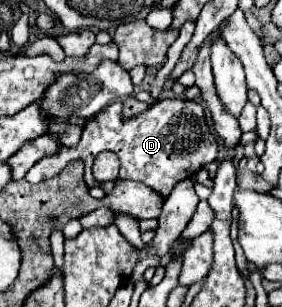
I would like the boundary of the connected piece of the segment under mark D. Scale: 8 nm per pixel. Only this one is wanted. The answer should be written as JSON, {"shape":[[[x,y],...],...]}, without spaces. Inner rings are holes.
{"shape":[[[162,99],[160,103],[152,105],[144,113],[122,121],[122,101],[114,101],[108,105],[102,113],[92,117],[92,121],[86,123],[82,137],[76,147],[60,147],[58,153],[42,157],[28,173],[26,181],[30,183],[40,183],[44,179],[50,179],[58,175],[68,161],[82,159],[86,165],[86,185],[88,187],[104,187],[106,193],[110,193],[110,187],[114,187],[112,181],[108,183],[98,183],[92,177],[92,163],[98,153],[102,151],[114,151],[120,159],[120,179],[132,179],[140,181],[164,197],[170,195],[172,187],[186,179],[192,177],[204,163],[210,163],[218,155],[218,145],[214,135],[210,133],[204,117],[202,105],[194,101],[182,101],[182,99]]]}

